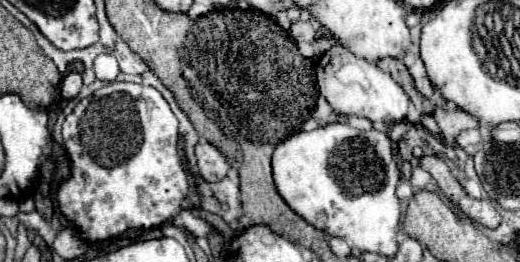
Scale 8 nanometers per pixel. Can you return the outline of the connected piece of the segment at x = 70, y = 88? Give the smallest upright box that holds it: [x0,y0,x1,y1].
[60,73,82,101]

